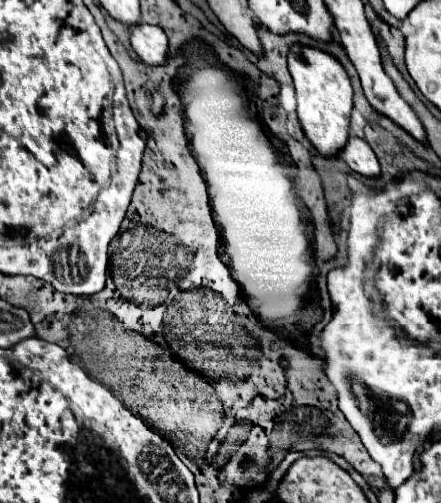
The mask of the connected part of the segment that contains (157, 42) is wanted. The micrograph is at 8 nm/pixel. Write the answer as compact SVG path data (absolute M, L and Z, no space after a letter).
M145 22L135 24L129 30L131 34L131 48L137 56L147 64L163 64L167 58L167 34L159 26L151 26Z

